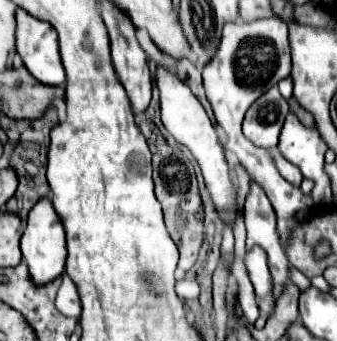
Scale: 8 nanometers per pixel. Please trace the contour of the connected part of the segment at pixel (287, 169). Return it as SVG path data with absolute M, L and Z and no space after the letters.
M275 153L273 157L275 157L275 163L277 163L279 173L281 173L281 175L291 183L291 185L299 187L301 181L303 181L303 175L299 173L299 167L297 167L297 165L291 165L291 163L289 163L283 155L279 155L279 153Z

